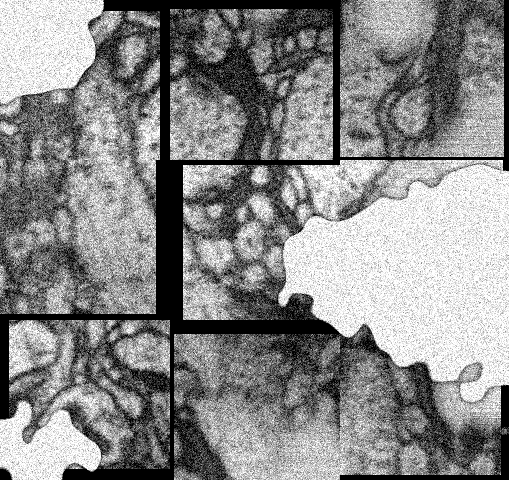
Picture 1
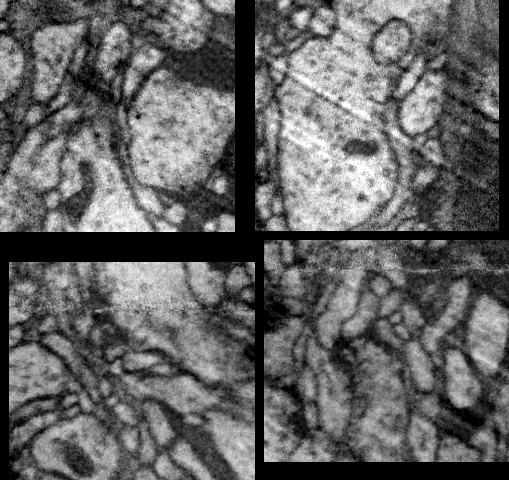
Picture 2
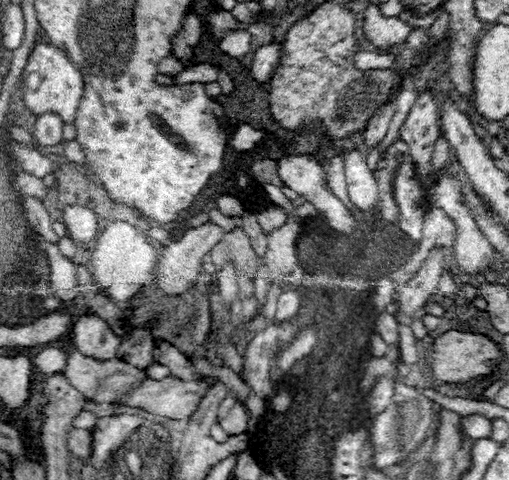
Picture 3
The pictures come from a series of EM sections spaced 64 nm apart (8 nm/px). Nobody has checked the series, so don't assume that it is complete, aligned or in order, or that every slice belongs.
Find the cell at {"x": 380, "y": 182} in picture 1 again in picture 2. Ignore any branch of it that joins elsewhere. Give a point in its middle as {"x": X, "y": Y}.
{"x": 426, "y": 178}

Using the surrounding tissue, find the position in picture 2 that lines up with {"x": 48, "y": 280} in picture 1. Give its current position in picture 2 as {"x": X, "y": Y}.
{"x": 68, "y": 303}

